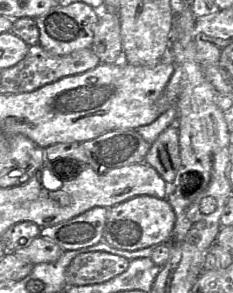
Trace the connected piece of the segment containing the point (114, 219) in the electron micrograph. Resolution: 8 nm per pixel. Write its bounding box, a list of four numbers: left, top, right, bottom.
[102,196,175,251]

